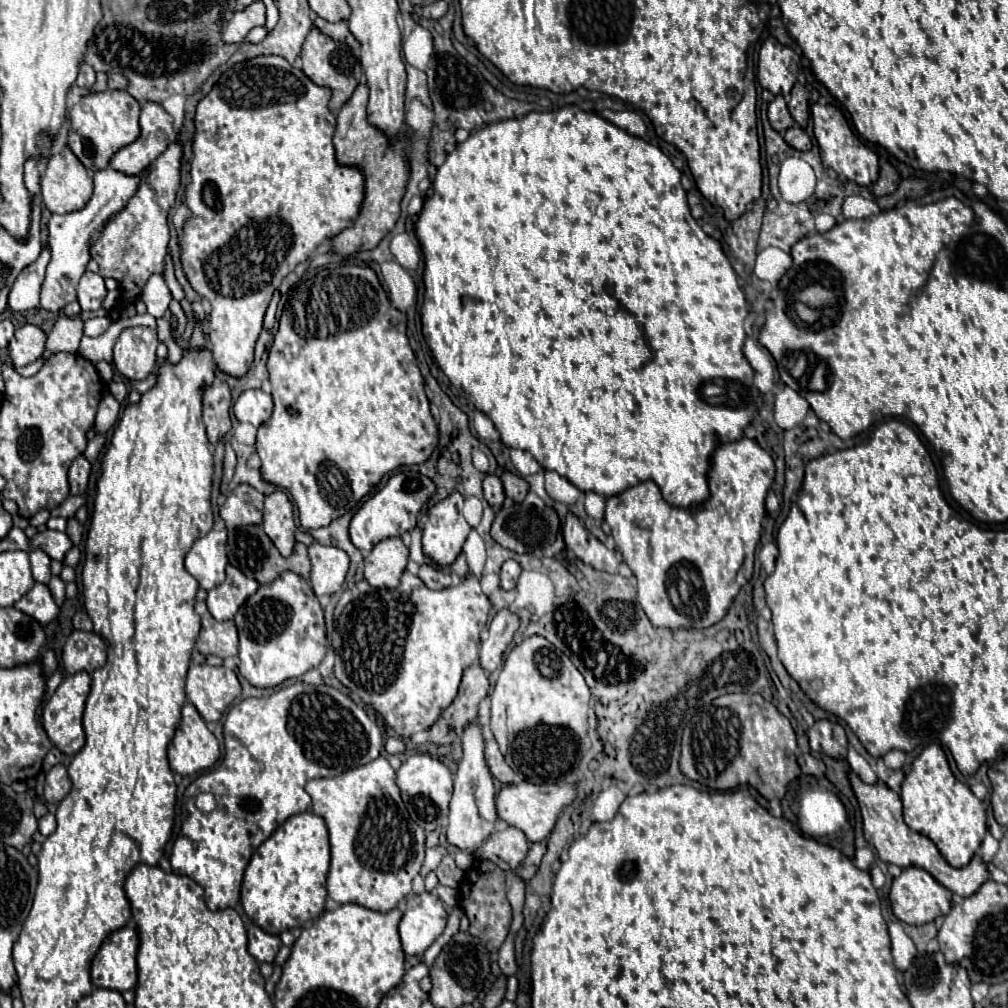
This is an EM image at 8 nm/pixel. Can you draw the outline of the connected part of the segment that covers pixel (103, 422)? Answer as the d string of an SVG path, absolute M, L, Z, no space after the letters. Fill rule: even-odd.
M105 394L103 400L99 402L99 410L95 418L95 432L97 434L109 432L113 424L117 422L117 414L119 414L119 402L111 394Z

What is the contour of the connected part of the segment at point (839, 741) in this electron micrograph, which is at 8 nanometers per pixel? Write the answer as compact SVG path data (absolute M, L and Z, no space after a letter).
M819 720L809 730L811 750L823 752L833 760L845 760L847 754L847 736L843 726L829 720Z

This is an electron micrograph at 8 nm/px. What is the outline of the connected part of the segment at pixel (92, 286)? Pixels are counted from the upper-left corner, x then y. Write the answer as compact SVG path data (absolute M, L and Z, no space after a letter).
M85 272L79 280L79 286L77 286L77 300L81 304L81 310L83 312L95 312L103 306L103 300L105 300L105 294L107 294L107 288L105 288L105 282L99 274L93 274L93 272Z

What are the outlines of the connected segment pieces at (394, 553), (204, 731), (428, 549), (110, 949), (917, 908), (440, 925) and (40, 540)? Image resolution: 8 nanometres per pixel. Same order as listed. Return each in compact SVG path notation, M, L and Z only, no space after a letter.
M385 538L365 558L365 580L375 588L397 588L409 550L401 538Z
M185 702L181 724L169 746L171 770L181 776L193 776L199 770L211 768L219 756L217 738L209 732L197 708L191 702Z
M459 492L433 504L423 524L423 550L439 566L449 566L461 552L471 530L463 516L463 496Z
M123 926L111 932L93 958L93 986L117 992L131 990L137 984L137 950L139 932L135 926Z
M907 868L891 886L893 914L913 926L923 926L951 908L951 892L921 868Z
M435 892L411 894L407 898L407 912L399 922L403 950L409 956L421 956L447 924L447 912Z
M45 530L45 532L37 532L35 536L29 538L29 548L41 548L43 552L47 552L53 560L63 560L67 550L73 544L69 542L69 536L65 532L57 532L57 530Z

